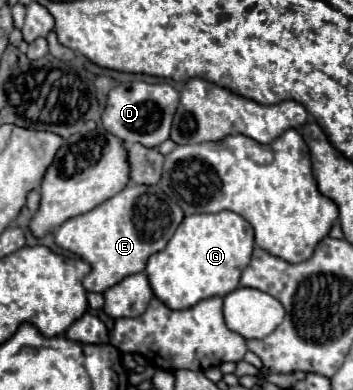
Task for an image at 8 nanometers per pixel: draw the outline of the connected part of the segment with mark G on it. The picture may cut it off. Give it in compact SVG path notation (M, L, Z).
M231 212L217 214L193 214L185 216L169 240L167 248L153 254L147 262L147 278L155 298L173 310L195 306L199 300L213 296L227 296L239 286L241 272L247 268L253 252L253 228L251 224Z

